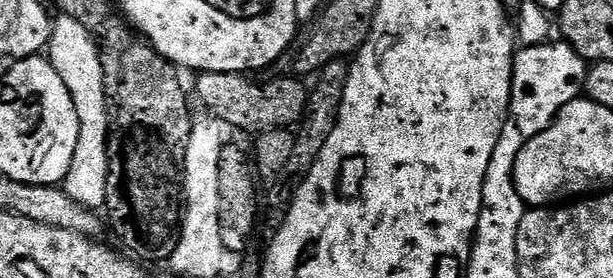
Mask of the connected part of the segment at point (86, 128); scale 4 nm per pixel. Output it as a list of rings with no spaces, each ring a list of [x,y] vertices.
[[[59,16],[51,24],[49,60],[57,76],[61,76],[65,88],[69,88],[69,96],[73,100],[73,108],[77,108],[79,121],[77,152],[73,152],[73,164],[69,164],[69,172],[61,185],[69,196],[73,196],[73,200],[77,200],[77,204],[85,204],[85,208],[98,211],[107,205],[107,139],[111,129],[111,119],[107,116],[105,76],[101,68],[99,46],[91,37],[91,33],[81,24],[77,24],[77,20]]]

